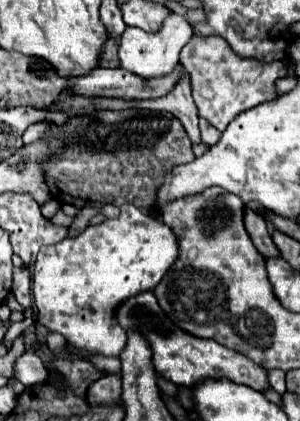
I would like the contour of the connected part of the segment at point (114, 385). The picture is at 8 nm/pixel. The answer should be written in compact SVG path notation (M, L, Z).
M110 374L106 378L100 378L88 388L88 402L112 404L112 402L120 400L120 386L122 386L120 374Z

